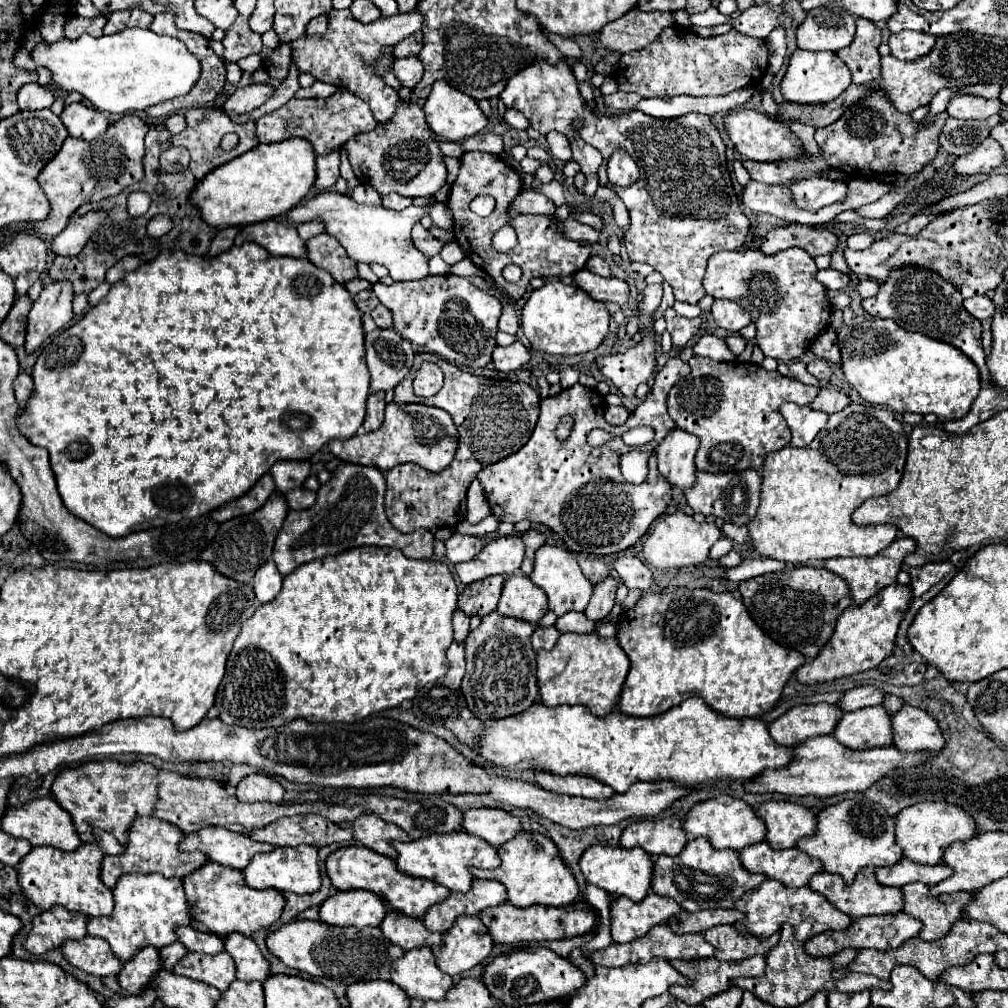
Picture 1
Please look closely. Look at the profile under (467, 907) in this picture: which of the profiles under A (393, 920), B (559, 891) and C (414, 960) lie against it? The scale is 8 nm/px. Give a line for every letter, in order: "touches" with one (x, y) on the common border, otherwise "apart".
A: touches (429, 928)
B: touches (497, 881)
C: apart

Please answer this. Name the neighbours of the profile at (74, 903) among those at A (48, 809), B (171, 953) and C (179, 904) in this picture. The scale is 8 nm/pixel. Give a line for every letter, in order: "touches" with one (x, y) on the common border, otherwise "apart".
A: touches (58, 847)
B: apart
C: touches (111, 912)

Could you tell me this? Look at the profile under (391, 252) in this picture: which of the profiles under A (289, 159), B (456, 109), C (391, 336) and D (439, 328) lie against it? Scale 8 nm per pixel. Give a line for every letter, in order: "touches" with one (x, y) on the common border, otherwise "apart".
A: touches (291, 209)
B: apart
C: apart
D: touches (412, 280)

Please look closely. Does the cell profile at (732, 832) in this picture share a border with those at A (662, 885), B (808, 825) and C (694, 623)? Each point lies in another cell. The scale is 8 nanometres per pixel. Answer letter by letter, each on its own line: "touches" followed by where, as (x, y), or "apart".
A: touches (713, 846)
B: touches (763, 821)
C: apart

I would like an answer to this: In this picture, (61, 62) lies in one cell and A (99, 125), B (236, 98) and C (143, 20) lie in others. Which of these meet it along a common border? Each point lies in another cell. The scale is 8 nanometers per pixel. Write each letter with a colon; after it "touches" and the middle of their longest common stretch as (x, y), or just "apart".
A: touches (96, 108)
B: apart
C: touches (125, 28)

